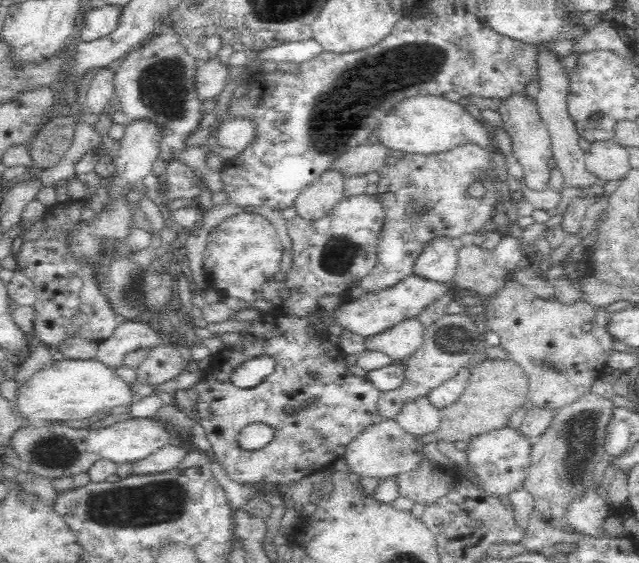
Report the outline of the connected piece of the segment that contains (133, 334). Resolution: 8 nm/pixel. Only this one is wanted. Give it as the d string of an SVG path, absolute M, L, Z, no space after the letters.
M120 320L110 337L99 341L94 359L116 371L125 365L125 355L131 351L157 345L159 334L158 328L150 322Z

